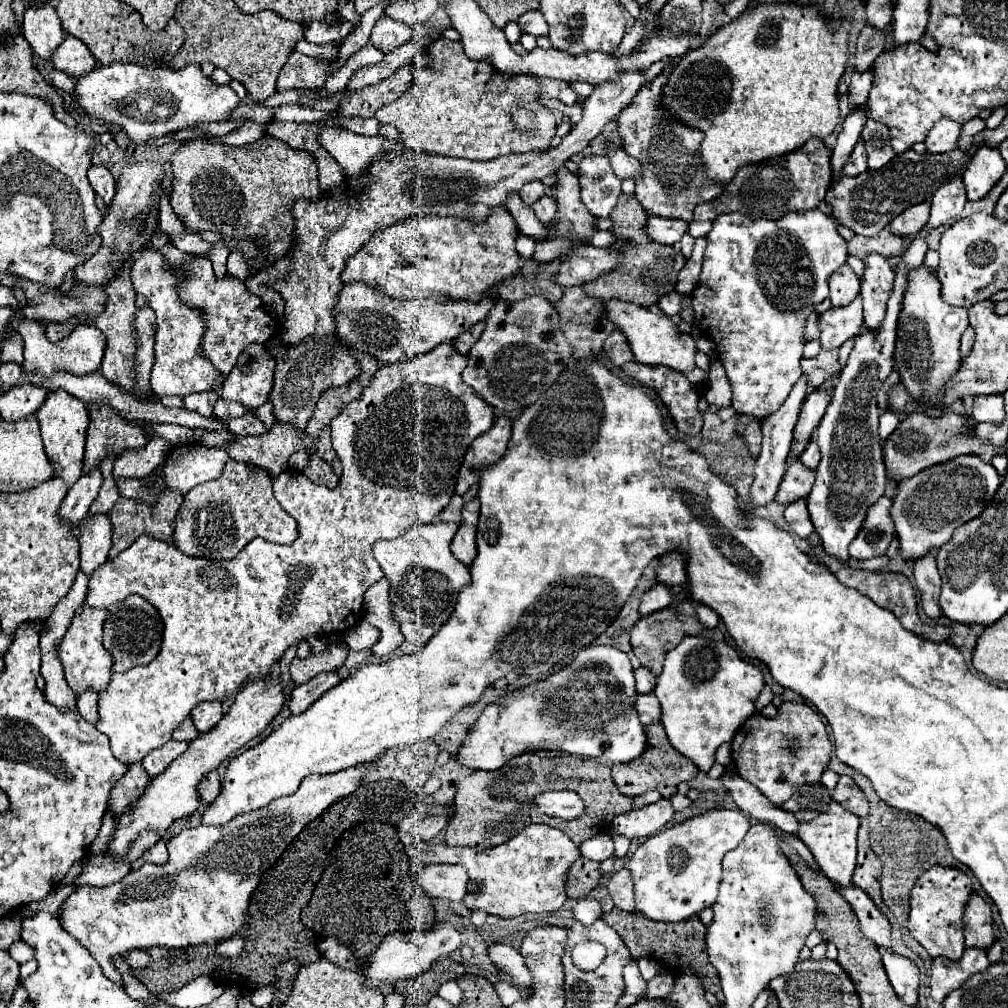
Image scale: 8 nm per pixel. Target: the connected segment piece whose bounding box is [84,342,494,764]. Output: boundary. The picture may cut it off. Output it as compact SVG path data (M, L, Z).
M444 342L444 344L438 344L432 352L424 352L424 354L420 354L420 356L408 360L408 362L392 364L392 366L382 366L374 374L374 378L372 378L370 386L366 388L366 392L362 392L362 396L358 400L352 400L342 410L342 414L332 420L332 444L334 444L334 450L338 454L338 460L342 462L342 470L344 470L342 476L340 476L340 484L333 490L325 490L325 487L317 487L306 476L302 476L298 472L290 472L290 470L282 472L280 476L274 478L274 492L276 492L278 504L298 522L298 532L300 534L298 534L298 538L292 544L280 546L280 544L270 544L268 540L262 540L262 538L254 538L252 542L248 542L246 550L240 550L240 554L236 558L232 558L232 560L204 562L202 558L186 556L172 542L162 542L162 540L154 540L150 536L140 536L130 548L126 548L124 552L120 552L116 558L108 558L104 564L100 564L92 572L92 580L88 580L88 592L86 592L86 598L84 598L84 606L108 608L108 606L120 602L122 598L126 598L130 594L138 594L138 596L146 598L150 604L154 604L158 608L160 616L164 618L164 646L162 646L160 654L148 666L132 668L132 670L122 672L122 674L114 674L114 678L110 680L110 688L106 688L100 694L100 698L98 698L98 714L100 714L100 718L96 722L96 728L110 738L112 752L114 752L114 756L122 764L138 762L150 750L160 748L162 744L166 744L172 738L172 732L188 718L190 710L198 702L202 702L202 700L224 700L228 694L240 692L244 688L244 684L268 676L270 670L272 670L272 666L278 664L280 658L284 656L284 652L292 644L296 644L298 640L304 640L310 634L344 632L344 630L350 630L352 626L356 626L360 622L360 618L362 618L362 598L364 598L366 588L384 576L384 572L380 570L380 564L374 562L372 542L398 538L398 536L402 536L414 524L430 524L430 522L434 522L434 518L438 516L438 512L450 502L450 498L454 494L458 470L460 470L462 458L464 458L470 442L474 438L478 438L480 434L484 434L486 430L490 430L492 424L494 424L494 410L492 410L492 406L486 404L486 402L482 402L482 398L478 398L474 394L474 390L470 390L470 386L466 386L462 382L462 378L460 378L462 370L466 368L466 362L468 362L466 356L458 354L458 350L454 348L452 342Z

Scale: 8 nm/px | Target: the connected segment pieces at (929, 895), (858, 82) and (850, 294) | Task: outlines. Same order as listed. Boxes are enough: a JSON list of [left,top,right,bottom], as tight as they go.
[[910,864,972,960],[848,70,872,108],[830,264,860,306]]

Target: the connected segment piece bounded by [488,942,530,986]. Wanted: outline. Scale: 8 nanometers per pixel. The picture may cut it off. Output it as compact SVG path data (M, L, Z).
M492 942L488 946L488 956L510 978L510 982L514 982L518 986L530 986L530 972L526 970L524 958L510 944Z

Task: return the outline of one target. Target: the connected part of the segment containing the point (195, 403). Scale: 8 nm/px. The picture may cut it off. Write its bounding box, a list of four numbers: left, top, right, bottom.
[184,390,218,418]

